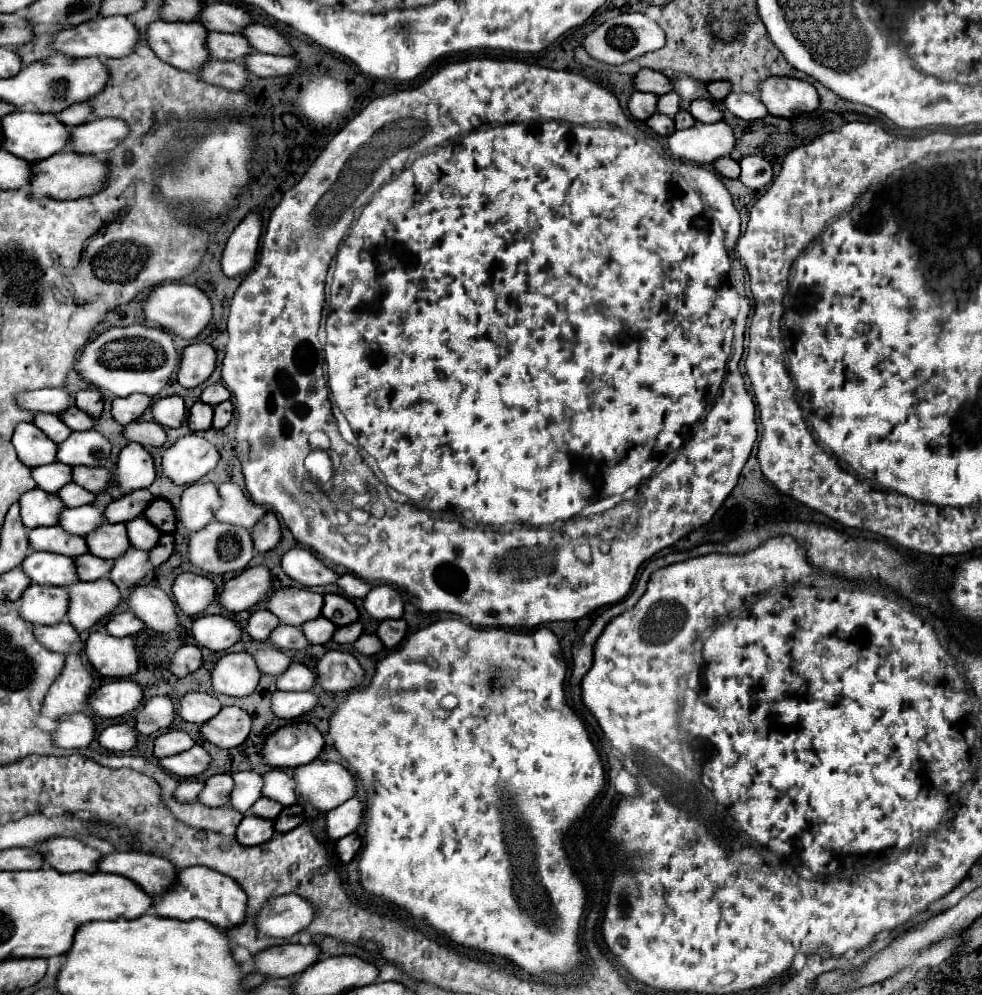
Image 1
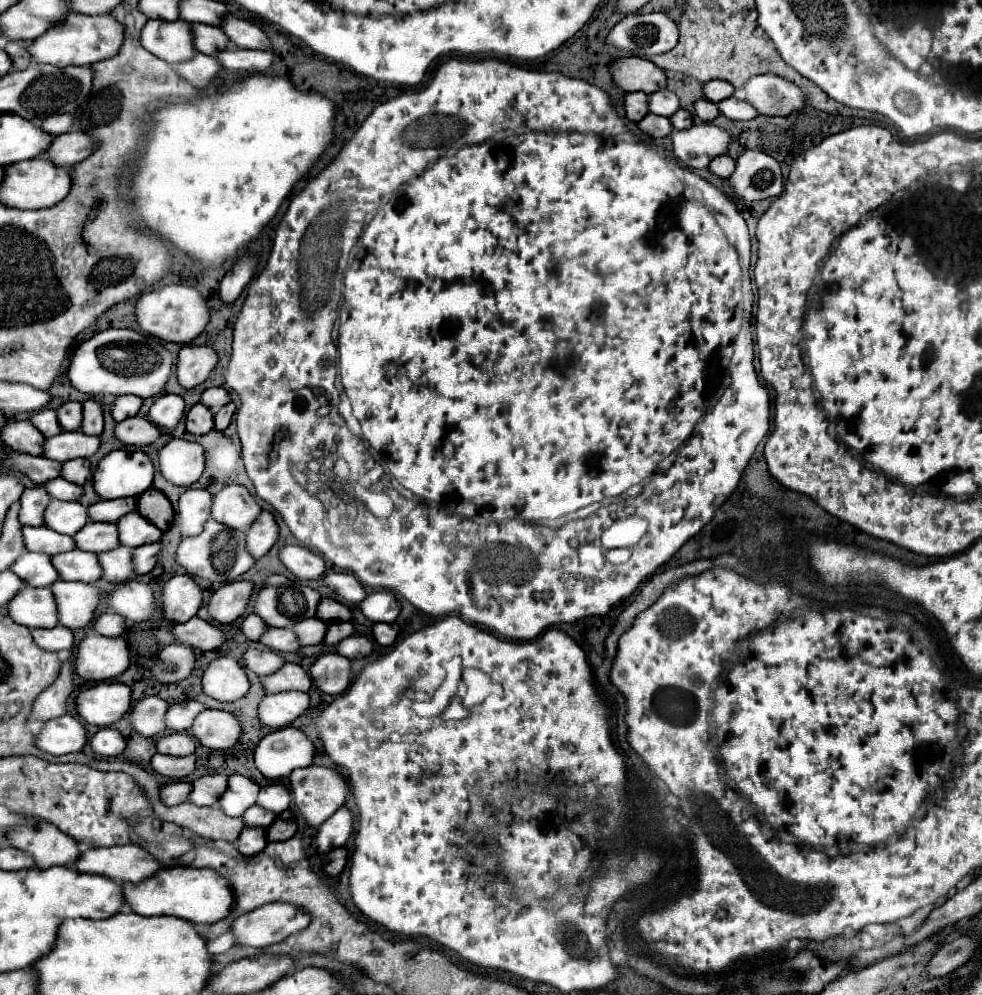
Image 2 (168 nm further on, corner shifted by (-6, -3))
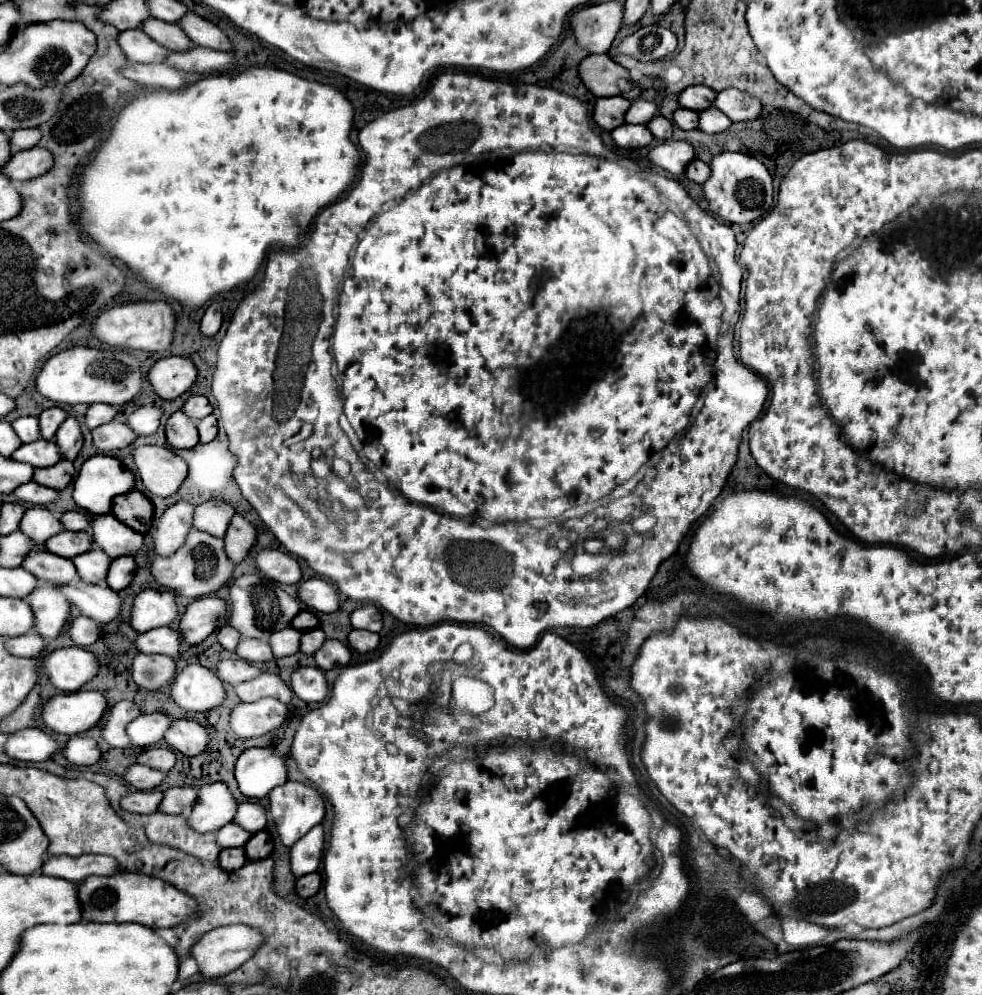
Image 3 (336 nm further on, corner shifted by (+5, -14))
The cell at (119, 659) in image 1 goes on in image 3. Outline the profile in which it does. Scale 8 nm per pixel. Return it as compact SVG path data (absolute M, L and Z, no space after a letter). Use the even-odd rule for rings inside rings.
M79 646L53 650L45 656L43 666L51 684L63 692L77 692L99 674L97 658Z

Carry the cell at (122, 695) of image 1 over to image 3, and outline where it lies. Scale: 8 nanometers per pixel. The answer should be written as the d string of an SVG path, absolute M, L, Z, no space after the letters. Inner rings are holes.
M79 690L51 698L45 704L41 718L53 732L75 736L91 730L103 718L105 710L107 698L101 692Z

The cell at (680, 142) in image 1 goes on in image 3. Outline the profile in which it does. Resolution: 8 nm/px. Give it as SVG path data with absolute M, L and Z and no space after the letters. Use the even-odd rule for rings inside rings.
M665 140L665 142L657 144L655 148L651 148L649 160L651 160L651 164L671 172L673 176L679 176L695 160L695 148L689 142Z

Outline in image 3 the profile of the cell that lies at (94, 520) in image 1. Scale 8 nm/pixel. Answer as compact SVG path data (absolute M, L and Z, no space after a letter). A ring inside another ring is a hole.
M37 506L25 510L25 518L21 520L21 532L27 534L33 542L45 544L51 536L63 532L63 524L55 514L51 514L51 510Z

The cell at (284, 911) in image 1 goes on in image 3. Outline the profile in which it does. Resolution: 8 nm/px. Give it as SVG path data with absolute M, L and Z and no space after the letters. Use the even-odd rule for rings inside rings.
M233 924L205 934L201 942L193 946L191 954L203 976L219 978L249 960L263 942L265 936L259 930L245 924Z

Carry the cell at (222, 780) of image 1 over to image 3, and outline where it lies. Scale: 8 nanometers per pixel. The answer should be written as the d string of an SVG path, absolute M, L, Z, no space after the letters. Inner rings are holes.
M169 788L165 790L165 798L159 806L165 814L189 814L193 804L197 802L197 788Z

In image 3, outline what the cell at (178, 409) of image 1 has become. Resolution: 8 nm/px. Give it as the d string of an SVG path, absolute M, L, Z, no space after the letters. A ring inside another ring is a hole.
M141 406L137 408L131 416L129 416L129 426L139 434L139 436L147 436L147 434L155 434L159 428L159 420L163 416L163 410L157 406Z

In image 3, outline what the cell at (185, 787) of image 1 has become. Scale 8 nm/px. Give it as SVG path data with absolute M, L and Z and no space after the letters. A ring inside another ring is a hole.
M135 790L121 800L121 808L133 814L153 814L159 810L161 800L163 800L163 792L159 790L151 790L151 792Z

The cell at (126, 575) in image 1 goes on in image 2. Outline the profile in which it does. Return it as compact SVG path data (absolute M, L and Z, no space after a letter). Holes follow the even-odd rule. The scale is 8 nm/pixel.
M116 547L112 551L98 553L100 567L102 567L102 579L108 583L124 583L134 577L132 567L132 549L130 547Z

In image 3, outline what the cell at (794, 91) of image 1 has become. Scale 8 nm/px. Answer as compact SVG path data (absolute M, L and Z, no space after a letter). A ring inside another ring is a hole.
M727 88L719 92L713 106L723 110L723 114L727 114L733 122L747 122L763 116L761 100L737 88Z

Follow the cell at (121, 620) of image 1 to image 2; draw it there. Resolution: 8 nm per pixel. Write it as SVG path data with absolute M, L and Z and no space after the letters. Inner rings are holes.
M102 613L94 619L94 631L114 631L112 637L120 637L126 631L126 621L124 617L116 613Z

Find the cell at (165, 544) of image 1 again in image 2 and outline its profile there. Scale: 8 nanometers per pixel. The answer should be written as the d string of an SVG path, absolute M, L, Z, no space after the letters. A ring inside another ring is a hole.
M150 543L150 545L142 545L142 547L136 547L132 551L134 555L134 573L136 575L146 575L154 569L156 565L156 555L160 551L160 543Z

